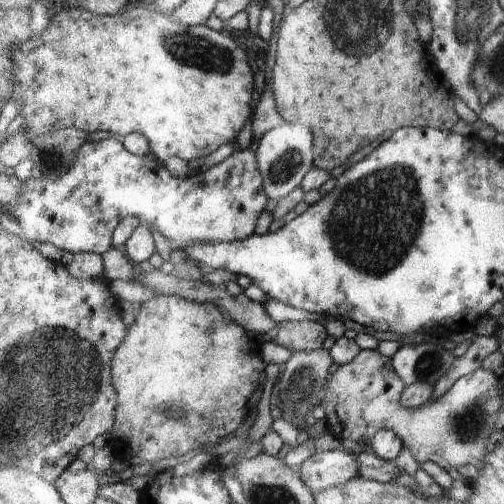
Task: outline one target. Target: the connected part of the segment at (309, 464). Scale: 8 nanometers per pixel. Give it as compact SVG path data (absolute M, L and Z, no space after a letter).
M346 451L314 453L301 464L299 473L310 490L320 492L358 476L358 456Z

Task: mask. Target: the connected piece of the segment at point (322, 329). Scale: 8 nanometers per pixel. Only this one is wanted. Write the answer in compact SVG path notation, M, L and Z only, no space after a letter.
M282 321L276 324L278 331L273 342L292 352L321 349L328 335L327 328L316 321Z

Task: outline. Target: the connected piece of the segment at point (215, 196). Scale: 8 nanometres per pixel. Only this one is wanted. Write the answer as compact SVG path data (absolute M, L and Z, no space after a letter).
M121 136L86 144L79 152L75 167L60 178L31 177L24 184L23 196L10 207L5 207L12 213L11 218L18 220L26 236L52 242L68 253L108 253L114 248L113 238L118 225L128 217L141 218L152 230L160 231L170 241L178 243L180 248L190 241L244 241L253 236L256 220L268 202L264 179L257 167L257 155L253 150L240 149L211 169L194 172L184 178L174 176L167 163L152 152L146 156L130 152Z

